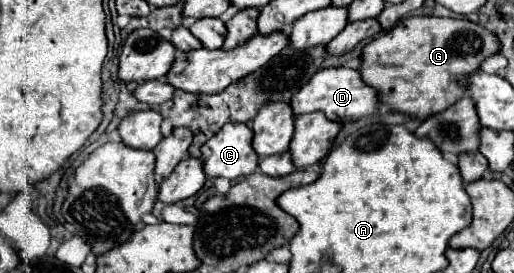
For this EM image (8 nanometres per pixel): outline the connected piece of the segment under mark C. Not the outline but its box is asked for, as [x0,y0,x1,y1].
[201,123,259,181]

